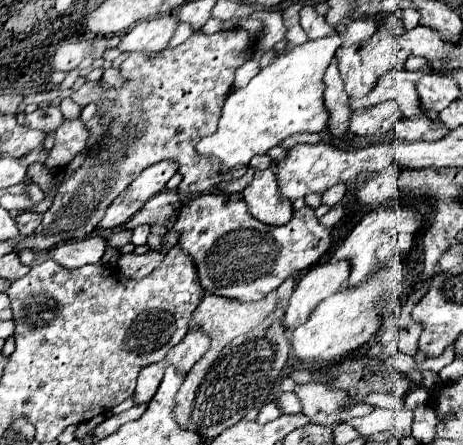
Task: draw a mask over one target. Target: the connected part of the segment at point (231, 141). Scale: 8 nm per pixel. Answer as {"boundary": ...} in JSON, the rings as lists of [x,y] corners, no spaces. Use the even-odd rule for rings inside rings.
{"boundary":[[[373,19],[349,21],[345,31],[333,31],[329,37],[307,41],[277,55],[269,67],[261,69],[249,81],[249,85],[229,93],[217,131],[197,143],[197,153],[203,157],[215,157],[221,163],[221,173],[229,173],[239,165],[249,165],[255,155],[267,153],[295,133],[319,133],[329,119],[323,105],[325,69],[341,45],[349,47],[359,43],[373,35],[375,27]]]}

